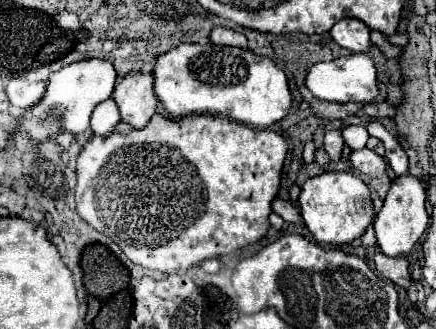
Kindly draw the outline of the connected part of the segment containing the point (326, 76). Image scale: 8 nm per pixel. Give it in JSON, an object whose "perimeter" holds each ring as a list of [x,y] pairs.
{"perimeter":[[[350,54],[336,58],[332,62],[320,62],[308,70],[306,76],[306,86],[308,90],[322,100],[330,102],[372,102],[378,96],[378,86],[376,86],[376,68],[374,62],[368,54]]]}

